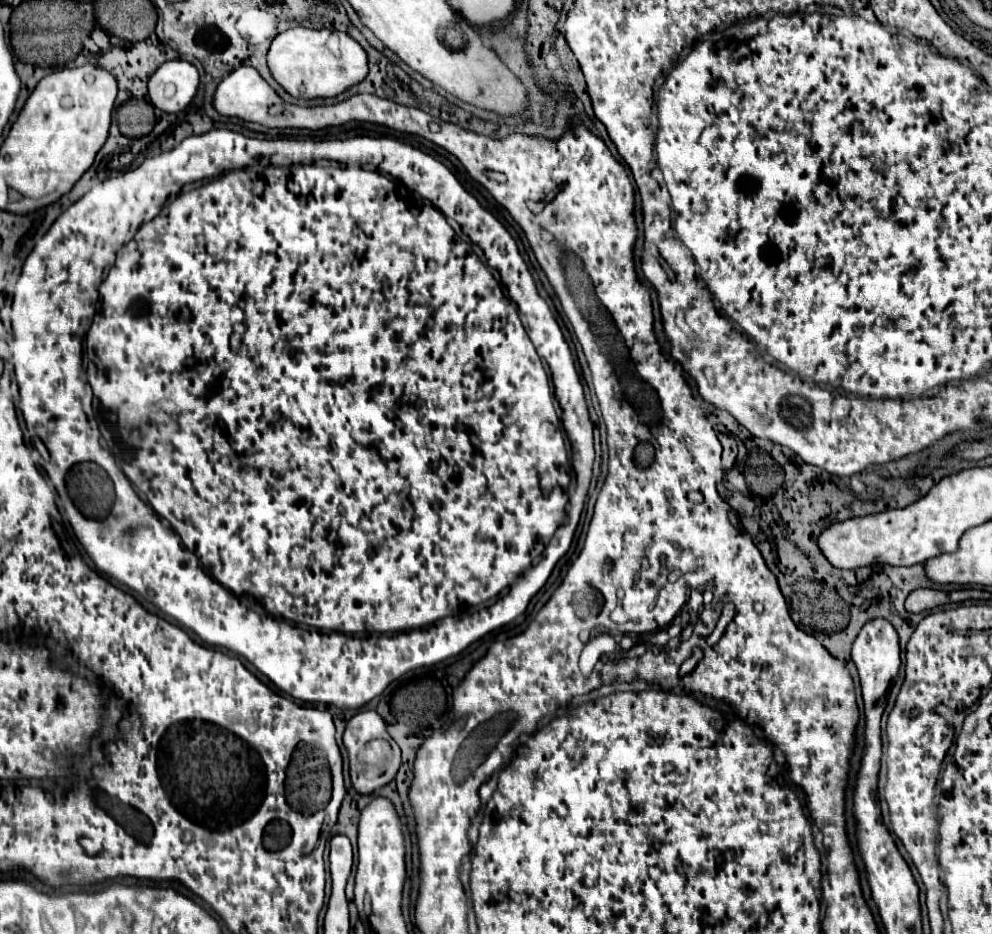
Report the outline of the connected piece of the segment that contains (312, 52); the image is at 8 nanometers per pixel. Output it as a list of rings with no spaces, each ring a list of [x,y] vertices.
[[[292,27],[274,37],[268,51],[268,67],[272,77],[290,95],[304,99],[326,99],[340,95],[368,75],[368,55],[360,43],[344,31]]]

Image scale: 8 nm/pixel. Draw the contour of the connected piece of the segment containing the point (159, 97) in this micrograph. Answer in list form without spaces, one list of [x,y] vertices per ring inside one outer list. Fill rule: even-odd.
[[[182,59],[166,61],[148,81],[148,95],[154,107],[164,113],[180,113],[190,105],[200,87],[198,69]]]

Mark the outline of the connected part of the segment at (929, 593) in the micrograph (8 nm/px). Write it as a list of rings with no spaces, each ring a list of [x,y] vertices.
[[[914,589],[906,599],[906,609],[912,613],[920,613],[926,609],[934,609],[948,603],[948,593],[938,589]]]

